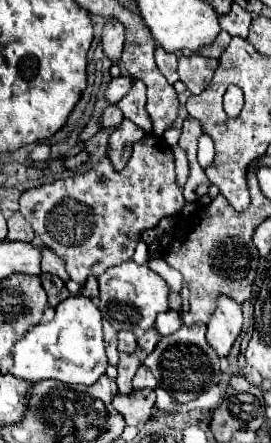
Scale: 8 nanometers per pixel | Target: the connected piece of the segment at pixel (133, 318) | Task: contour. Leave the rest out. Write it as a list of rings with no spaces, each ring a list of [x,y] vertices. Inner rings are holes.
[[[126,261],[122,265],[106,269],[98,277],[100,283],[100,311],[102,317],[116,329],[150,329],[158,313],[168,311],[168,285],[160,275],[156,275],[148,265],[136,265],[134,261]]]

